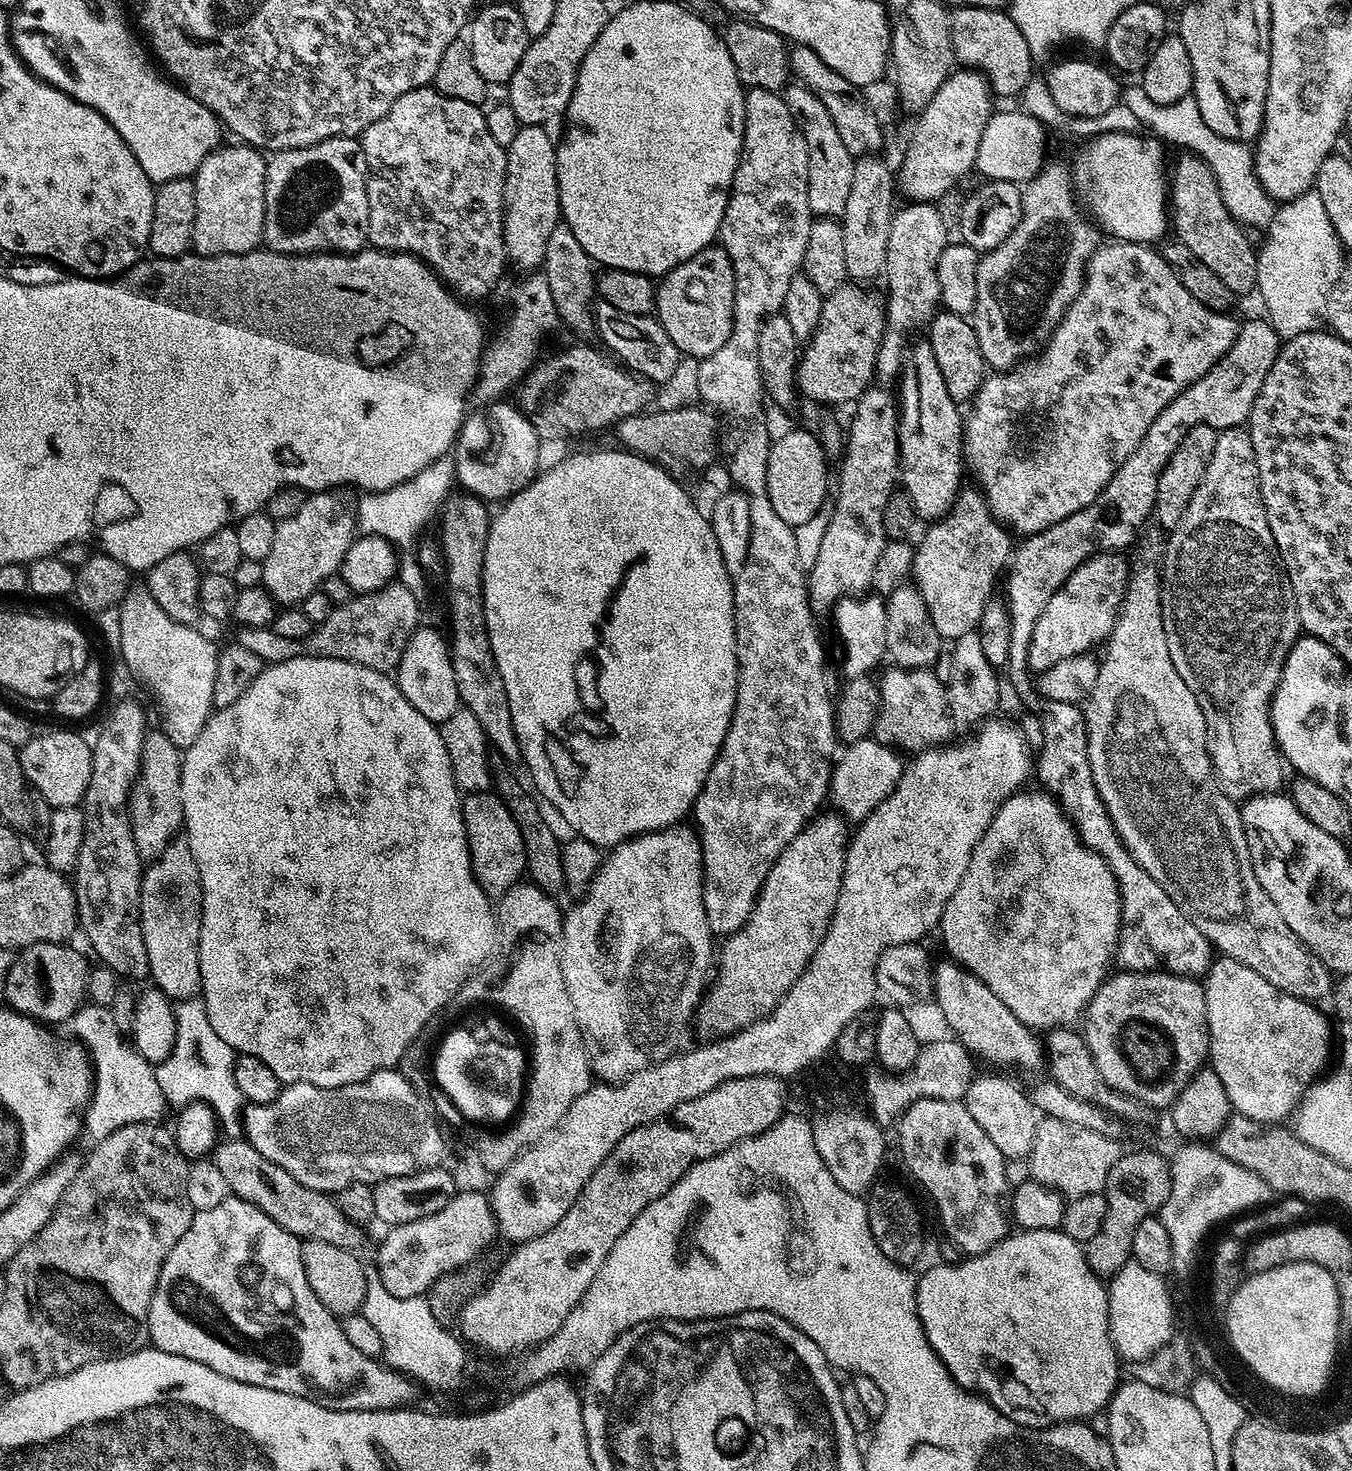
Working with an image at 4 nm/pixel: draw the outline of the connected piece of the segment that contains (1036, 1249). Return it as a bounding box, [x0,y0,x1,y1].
[916,1228,1122,1428]

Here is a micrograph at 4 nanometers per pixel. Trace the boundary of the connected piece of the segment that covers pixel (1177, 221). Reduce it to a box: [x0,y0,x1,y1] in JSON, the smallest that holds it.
[1170,154,1258,294]

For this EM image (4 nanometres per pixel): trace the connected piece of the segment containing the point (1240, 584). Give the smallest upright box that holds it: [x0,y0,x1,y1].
[1160,427,1302,802]

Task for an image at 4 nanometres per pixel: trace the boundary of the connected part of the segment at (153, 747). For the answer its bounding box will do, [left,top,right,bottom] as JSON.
[128,731,184,862]

